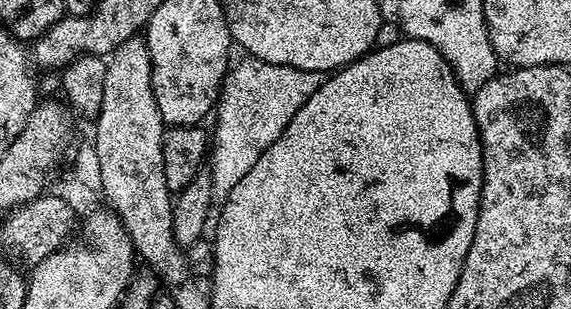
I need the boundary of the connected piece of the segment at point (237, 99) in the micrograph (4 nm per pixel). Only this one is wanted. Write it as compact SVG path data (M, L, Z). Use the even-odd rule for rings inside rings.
M243 56L238 66L227 72L216 102L218 122L212 129L212 152L208 157L211 173L213 200L221 203L227 195L256 167L256 159L280 139L280 135L292 123L292 115L308 103L308 99L322 84L323 74L304 71L287 65L261 61L259 57Z

